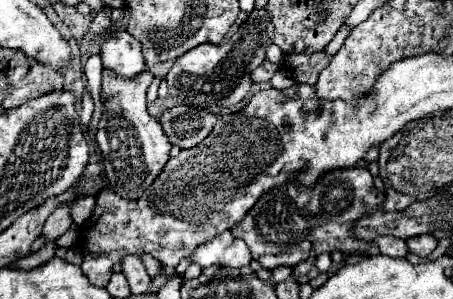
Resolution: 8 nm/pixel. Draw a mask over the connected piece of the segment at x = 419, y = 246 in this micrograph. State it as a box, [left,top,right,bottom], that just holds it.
[408,234,436,256]

